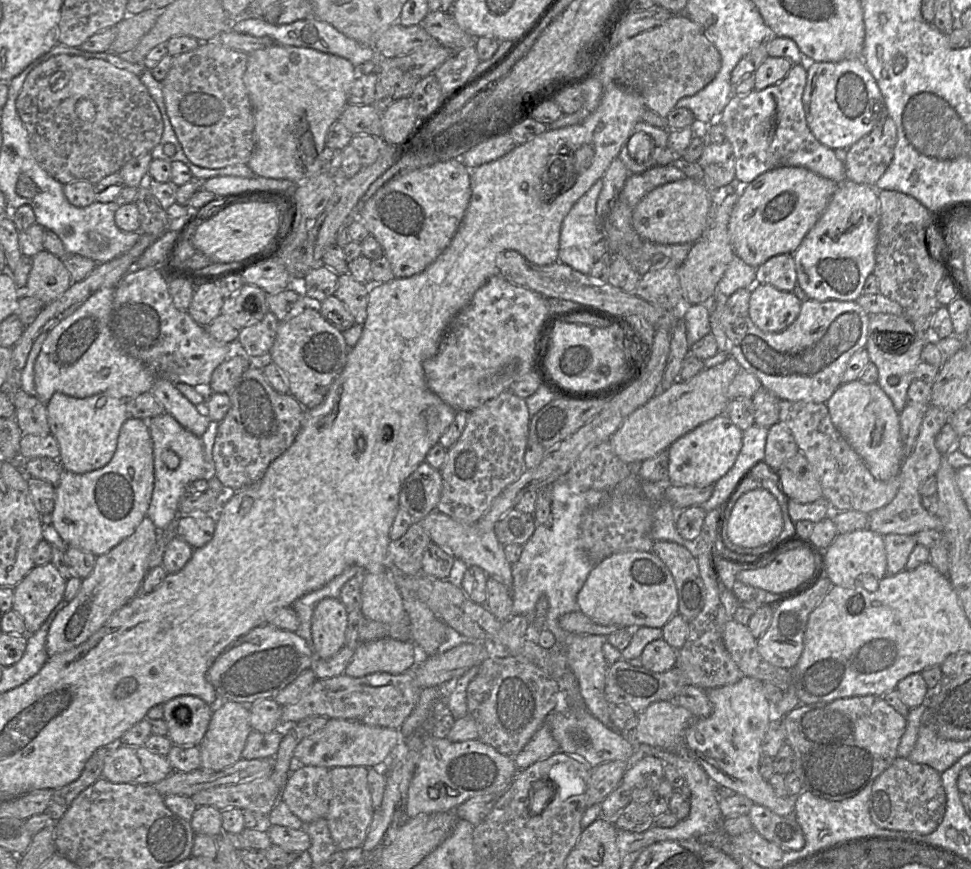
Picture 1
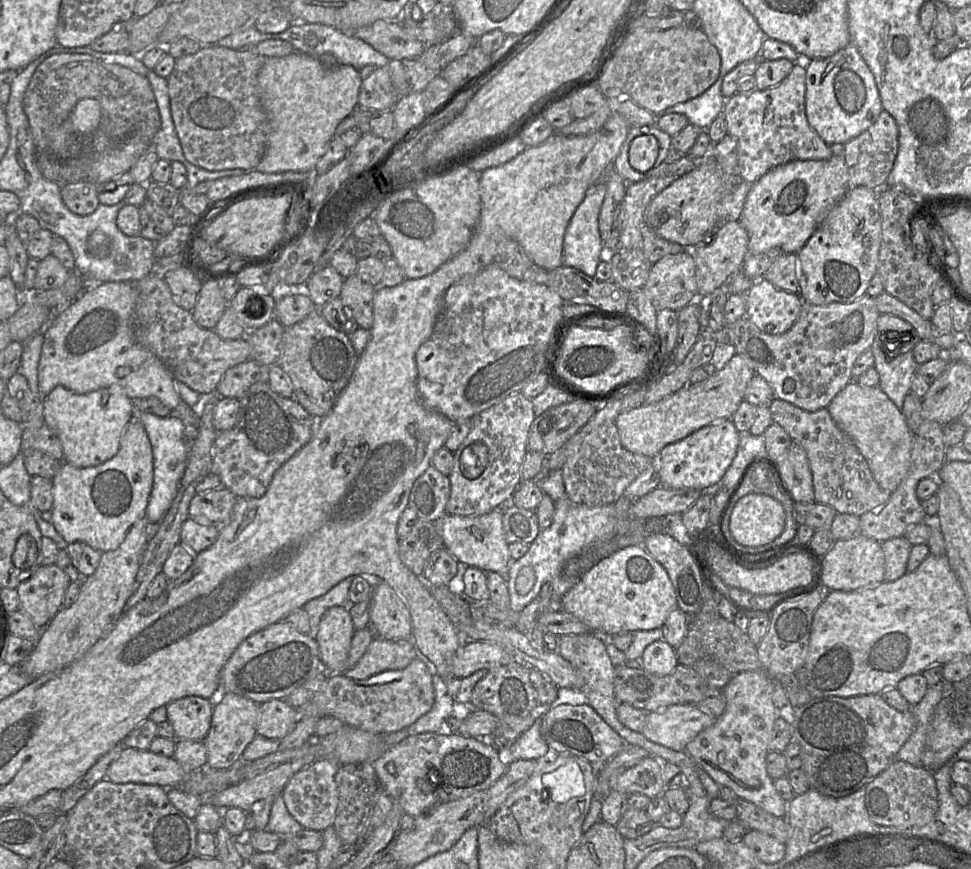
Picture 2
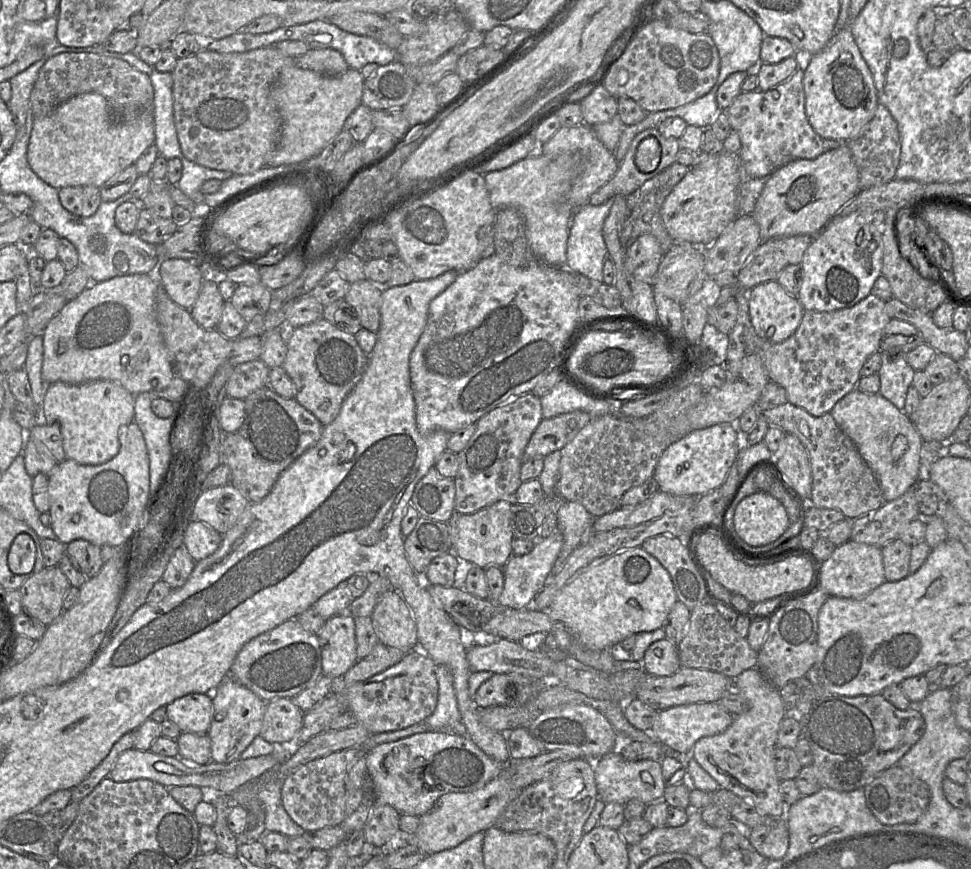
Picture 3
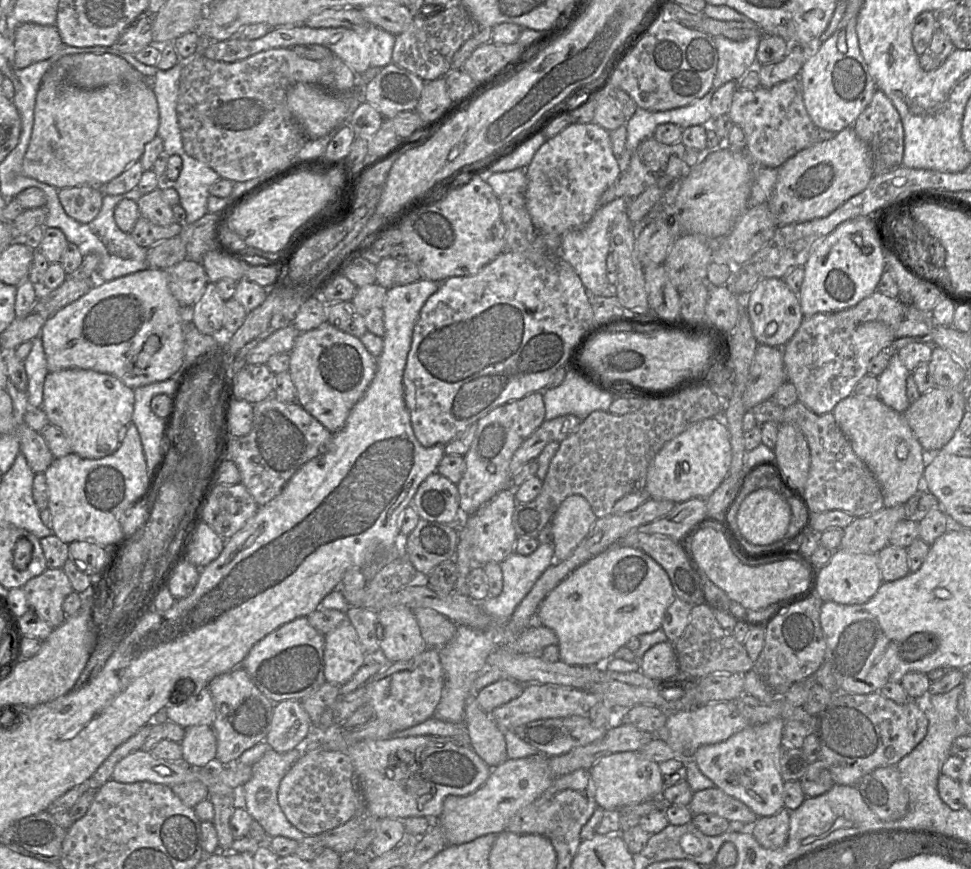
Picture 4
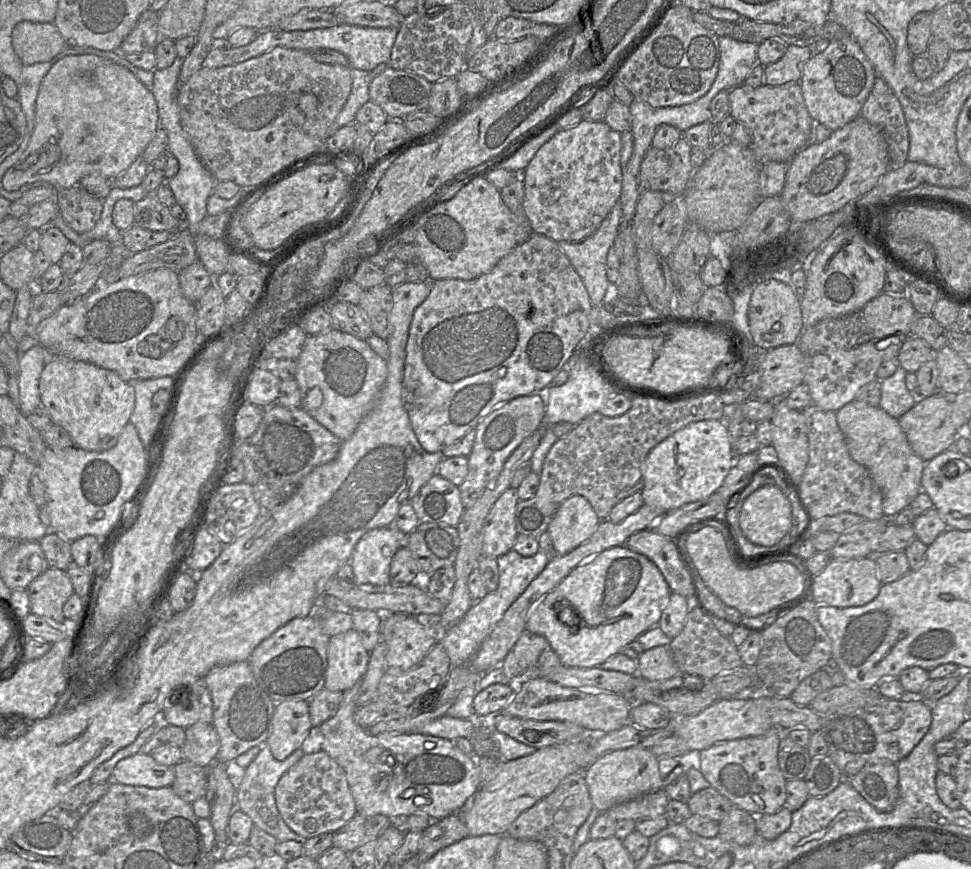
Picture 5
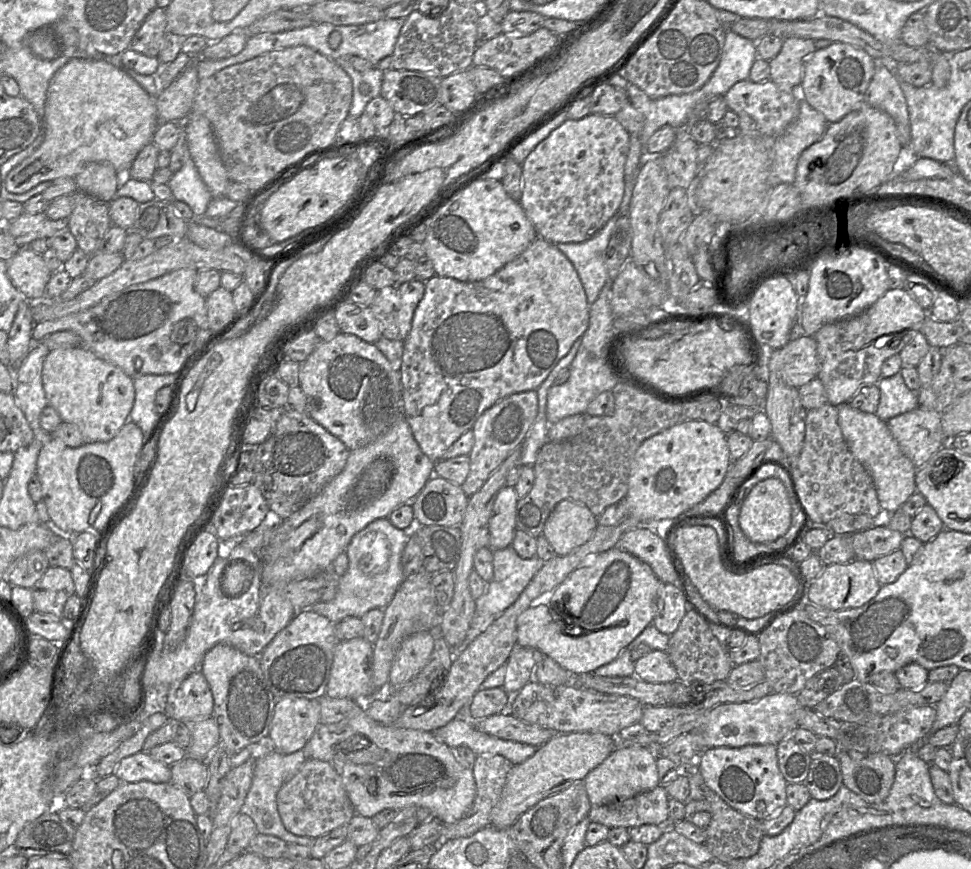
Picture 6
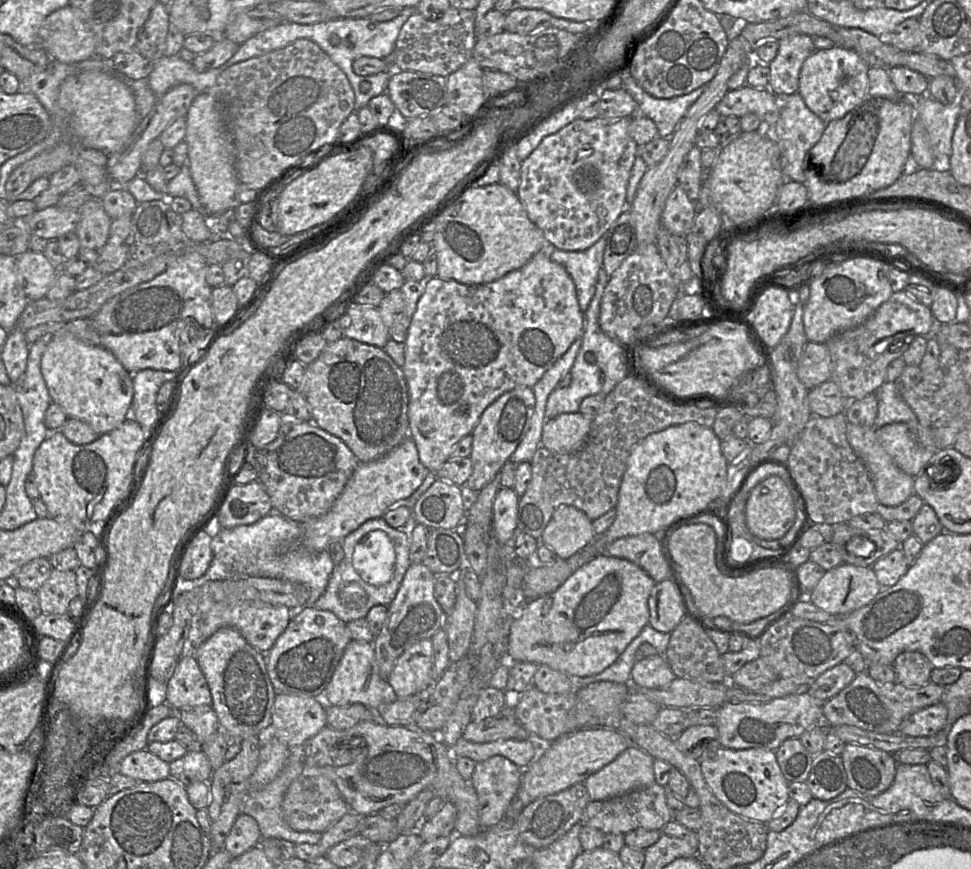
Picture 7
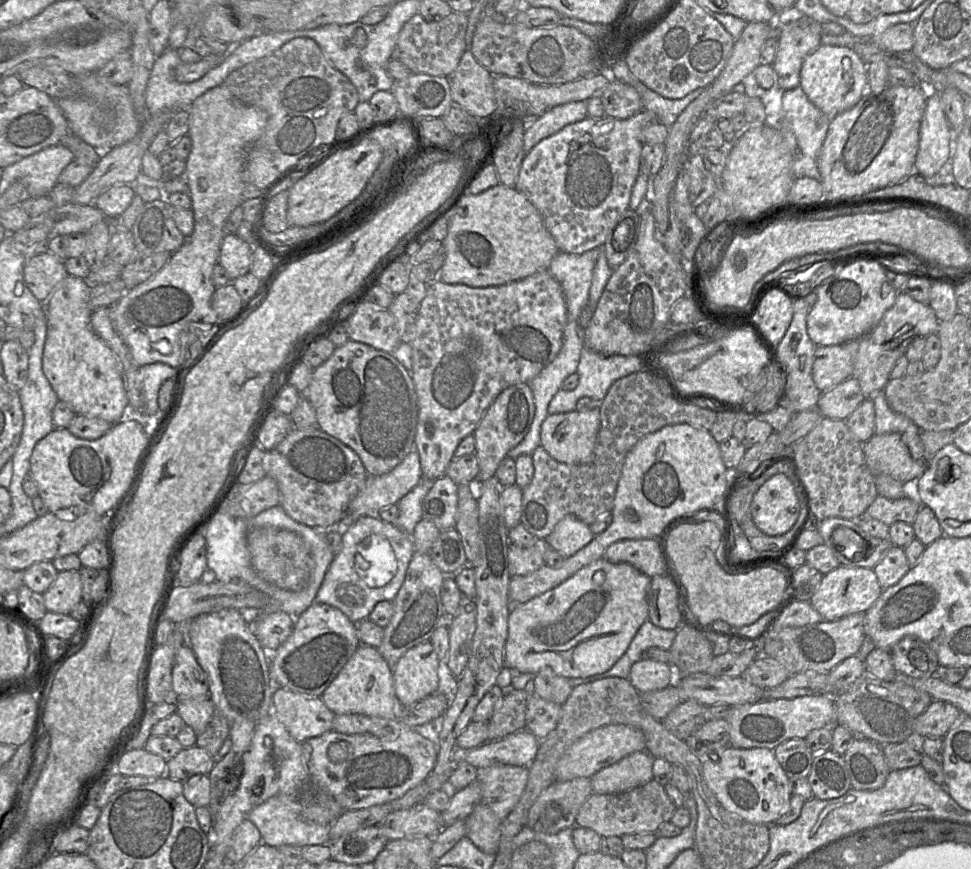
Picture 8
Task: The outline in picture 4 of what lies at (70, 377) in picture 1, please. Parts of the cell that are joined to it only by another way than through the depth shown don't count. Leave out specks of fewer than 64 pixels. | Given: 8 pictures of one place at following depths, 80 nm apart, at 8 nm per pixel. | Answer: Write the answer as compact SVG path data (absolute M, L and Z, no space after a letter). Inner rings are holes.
M147 268L114 280L98 281L85 295L64 306L44 323L39 337L42 340L47 369L93 370L113 375L126 386L136 389L175 377L183 366L186 309L172 295L168 273L163 269Z

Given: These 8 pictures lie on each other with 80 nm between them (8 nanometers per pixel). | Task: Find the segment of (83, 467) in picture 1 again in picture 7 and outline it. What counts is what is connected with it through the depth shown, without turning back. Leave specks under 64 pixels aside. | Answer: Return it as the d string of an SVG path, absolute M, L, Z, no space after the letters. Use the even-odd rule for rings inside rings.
M60 328L46 345L41 373L52 403L58 404L69 418L90 425L99 435L114 430L126 420L134 395L132 374L104 347L85 344Z

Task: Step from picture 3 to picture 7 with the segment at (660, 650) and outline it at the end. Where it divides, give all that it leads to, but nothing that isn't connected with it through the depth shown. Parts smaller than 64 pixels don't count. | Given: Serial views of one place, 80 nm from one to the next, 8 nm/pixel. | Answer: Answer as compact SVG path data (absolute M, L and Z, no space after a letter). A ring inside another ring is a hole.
M663 654L648 656L636 661L631 672L631 682L639 688L665 687L675 678Z

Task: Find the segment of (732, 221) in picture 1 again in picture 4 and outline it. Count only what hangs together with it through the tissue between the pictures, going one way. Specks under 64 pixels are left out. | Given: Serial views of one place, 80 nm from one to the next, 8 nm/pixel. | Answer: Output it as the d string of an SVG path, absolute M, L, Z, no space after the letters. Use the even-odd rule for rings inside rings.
M853 125L837 132L833 138L817 141L799 151L778 168L777 180L767 205L777 227L807 222L831 214L851 197L862 192L874 176L872 154L856 134Z

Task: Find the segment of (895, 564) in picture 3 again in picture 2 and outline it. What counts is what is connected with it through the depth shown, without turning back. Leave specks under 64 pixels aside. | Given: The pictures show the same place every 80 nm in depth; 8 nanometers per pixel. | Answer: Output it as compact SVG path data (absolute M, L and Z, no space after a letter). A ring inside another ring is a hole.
M895 537L881 543L885 557L885 580L895 581L907 572L911 543L904 537Z

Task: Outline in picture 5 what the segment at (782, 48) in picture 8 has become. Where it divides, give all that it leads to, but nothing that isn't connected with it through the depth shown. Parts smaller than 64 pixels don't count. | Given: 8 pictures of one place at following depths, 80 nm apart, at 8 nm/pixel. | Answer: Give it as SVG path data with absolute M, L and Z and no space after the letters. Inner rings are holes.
M788 45L783 57L764 67L764 84L769 86L800 82L804 64L811 58L808 46Z

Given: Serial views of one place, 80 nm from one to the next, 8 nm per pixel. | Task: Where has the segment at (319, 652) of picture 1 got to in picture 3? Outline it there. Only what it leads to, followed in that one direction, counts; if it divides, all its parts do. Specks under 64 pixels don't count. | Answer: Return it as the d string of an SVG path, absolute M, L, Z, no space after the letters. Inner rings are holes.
M348 613L332 616L317 636L323 675L332 680L341 679L358 661L354 617Z

